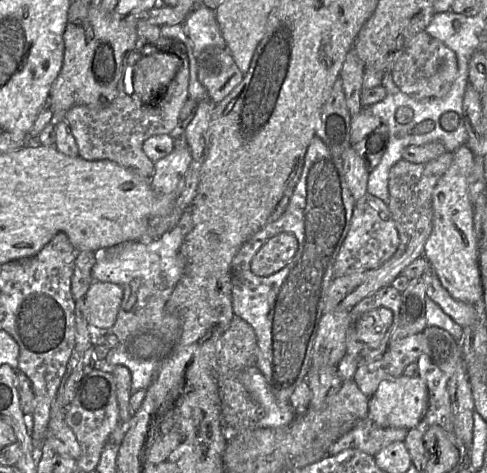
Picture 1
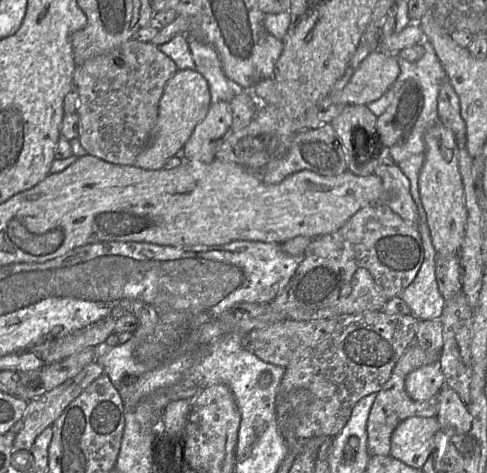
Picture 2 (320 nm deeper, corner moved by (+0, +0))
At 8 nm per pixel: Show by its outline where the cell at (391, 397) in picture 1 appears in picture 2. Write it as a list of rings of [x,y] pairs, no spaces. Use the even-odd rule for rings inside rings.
[[[437,363],[419,367],[405,378],[405,391],[415,401],[436,396],[444,385],[445,377]]]

